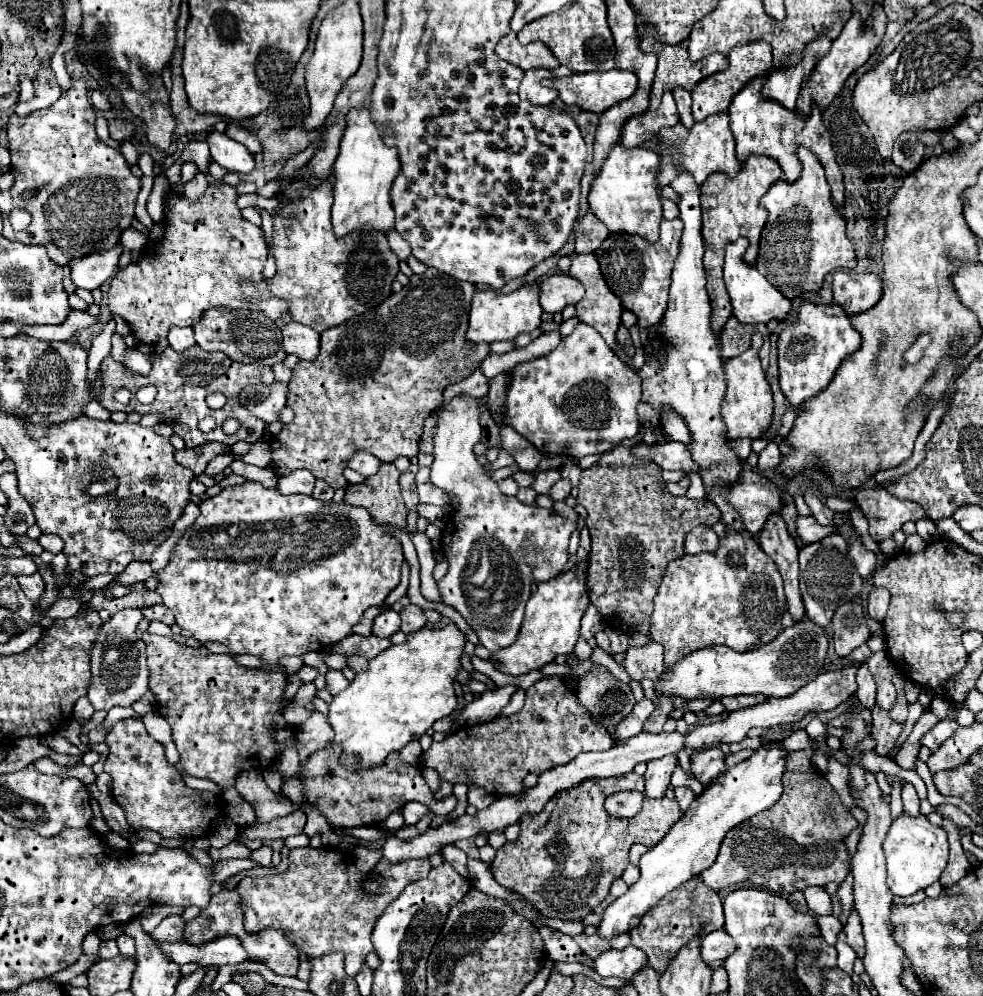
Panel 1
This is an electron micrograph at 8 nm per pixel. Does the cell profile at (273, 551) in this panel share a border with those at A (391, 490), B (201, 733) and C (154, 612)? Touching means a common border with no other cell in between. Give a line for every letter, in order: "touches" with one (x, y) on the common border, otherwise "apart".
A: touches (368, 513)
B: touches (274, 671)
C: touches (169, 610)

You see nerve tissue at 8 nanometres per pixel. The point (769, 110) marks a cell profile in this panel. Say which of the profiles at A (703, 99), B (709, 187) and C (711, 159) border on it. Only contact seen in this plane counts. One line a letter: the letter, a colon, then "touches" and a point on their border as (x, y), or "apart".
A: touches (743, 87)
B: touches (769, 157)
C: touches (733, 137)

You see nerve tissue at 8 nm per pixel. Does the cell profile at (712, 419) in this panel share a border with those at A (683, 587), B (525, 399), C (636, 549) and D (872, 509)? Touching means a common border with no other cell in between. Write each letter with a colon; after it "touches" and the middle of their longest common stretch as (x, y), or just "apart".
A: touches (734, 528)
B: touches (640, 386)
C: touches (716, 506)
D: apart

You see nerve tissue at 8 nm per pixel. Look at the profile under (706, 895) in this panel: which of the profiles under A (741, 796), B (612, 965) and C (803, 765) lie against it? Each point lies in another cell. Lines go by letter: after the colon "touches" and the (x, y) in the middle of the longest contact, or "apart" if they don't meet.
A: touches (659, 901)
B: touches (642, 950)
C: touches (708, 885)

